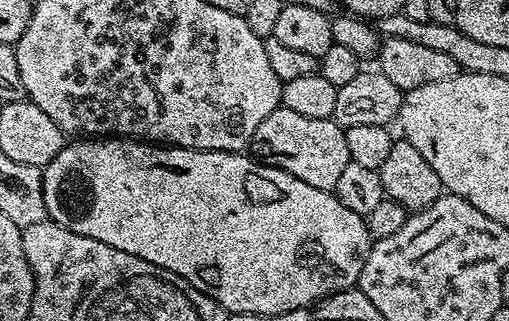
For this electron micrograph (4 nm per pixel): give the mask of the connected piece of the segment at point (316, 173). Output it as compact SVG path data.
M283 105L276 107L274 113L270 113L262 125L258 125L250 151L260 162L282 169L298 177L298 181L314 185L314 189L331 192L335 192L338 177L342 177L346 165L352 161L350 149L346 149L344 128L338 126L332 118L301 117Z

